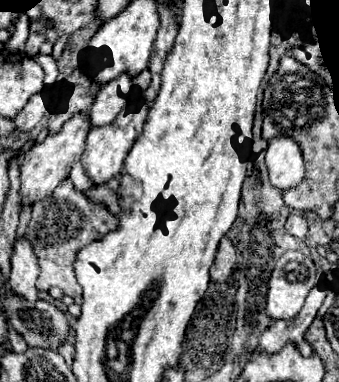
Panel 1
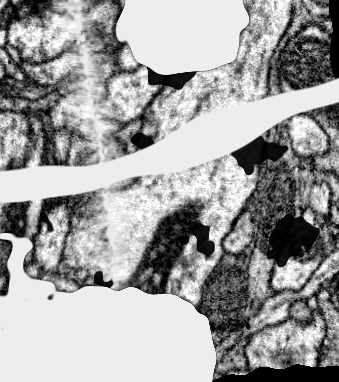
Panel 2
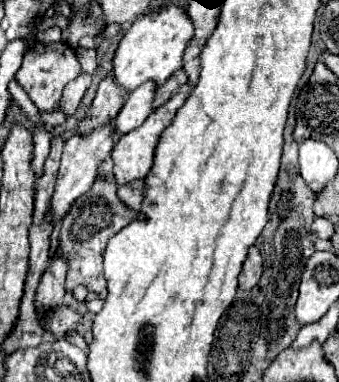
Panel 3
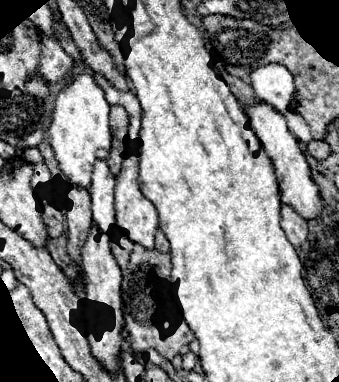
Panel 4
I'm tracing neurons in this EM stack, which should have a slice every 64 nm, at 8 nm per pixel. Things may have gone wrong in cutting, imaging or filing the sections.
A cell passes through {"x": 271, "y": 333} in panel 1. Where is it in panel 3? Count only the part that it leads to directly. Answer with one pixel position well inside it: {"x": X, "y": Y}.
{"x": 318, "y": 332}

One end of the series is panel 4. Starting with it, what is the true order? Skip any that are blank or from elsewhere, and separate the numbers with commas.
4, 3, 1, 2

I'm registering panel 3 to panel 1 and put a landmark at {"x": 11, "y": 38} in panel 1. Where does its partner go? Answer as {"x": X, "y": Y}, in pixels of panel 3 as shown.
{"x": 50, "y": 28}

